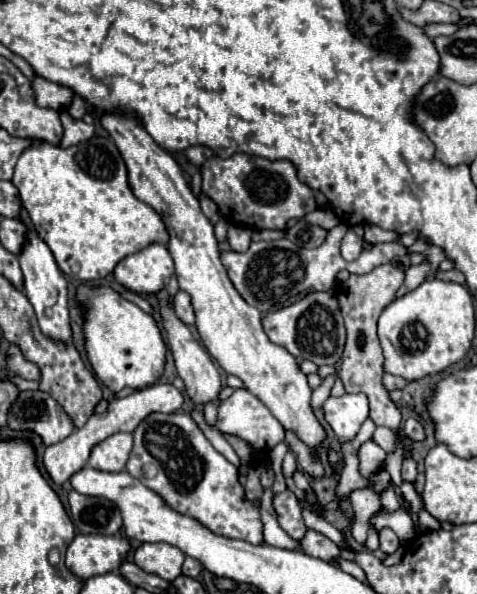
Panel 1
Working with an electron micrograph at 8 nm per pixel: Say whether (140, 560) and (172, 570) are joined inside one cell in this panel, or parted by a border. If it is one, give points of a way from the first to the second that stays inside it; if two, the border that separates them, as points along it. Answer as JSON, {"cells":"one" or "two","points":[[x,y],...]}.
{"cells":"one","points":[[148,564],[171,567]]}

